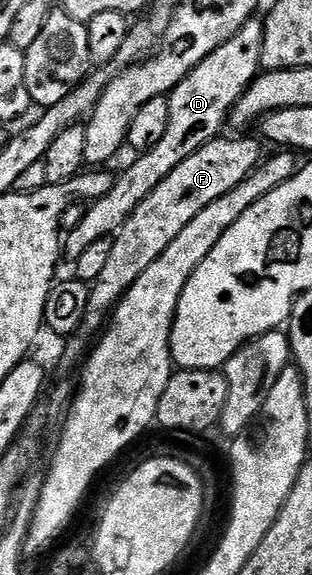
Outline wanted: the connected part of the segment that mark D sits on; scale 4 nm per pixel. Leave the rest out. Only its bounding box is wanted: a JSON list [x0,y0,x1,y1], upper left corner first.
[62,18,264,262]

